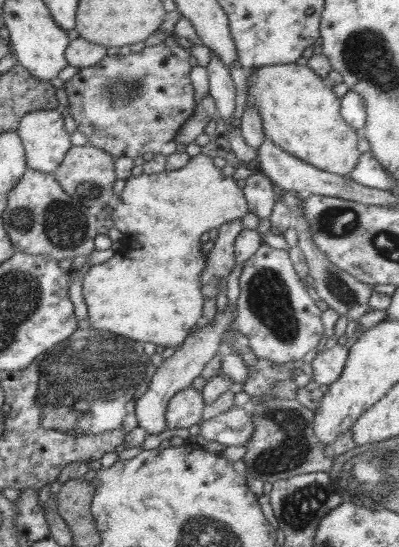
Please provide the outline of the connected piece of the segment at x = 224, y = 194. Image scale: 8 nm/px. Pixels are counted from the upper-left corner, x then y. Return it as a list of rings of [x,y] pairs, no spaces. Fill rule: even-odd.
[[[201,152],[191,156],[186,166],[180,170],[165,168],[156,174],[130,175],[125,180],[122,193],[112,201],[111,219],[114,226],[106,230],[106,236],[112,240],[111,248],[116,253],[107,262],[92,265],[82,282],[82,295],[87,305],[90,327],[107,330],[143,344],[153,342],[178,348],[190,330],[203,322],[202,306],[205,300],[200,287],[200,276],[206,270],[208,255],[202,250],[200,238],[212,228],[220,228],[224,223],[242,219],[248,213],[248,203],[242,188],[233,177],[226,177],[212,159]],[[134,250],[140,258],[126,256]]]

